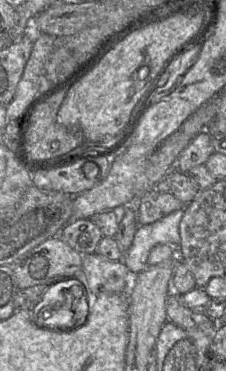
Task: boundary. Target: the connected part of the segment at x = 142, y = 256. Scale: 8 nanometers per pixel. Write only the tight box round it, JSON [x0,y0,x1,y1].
[123,208,184,280]

